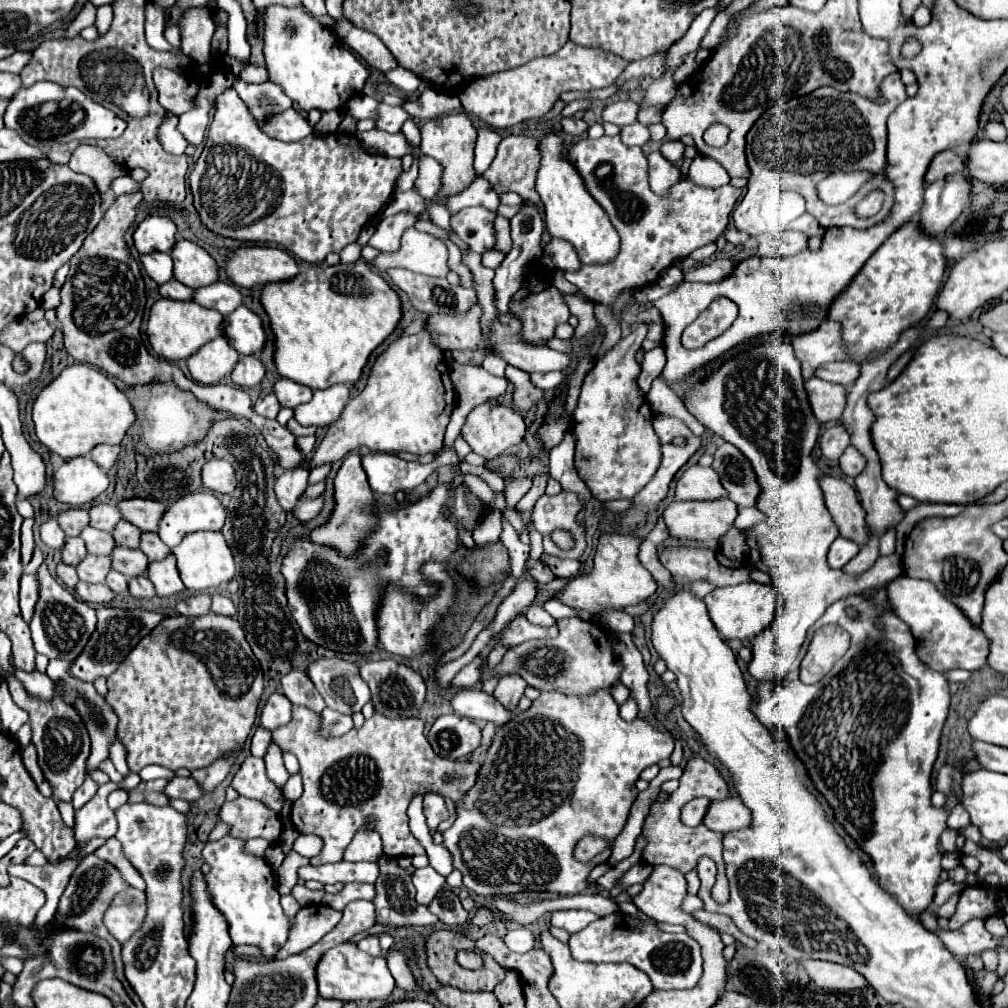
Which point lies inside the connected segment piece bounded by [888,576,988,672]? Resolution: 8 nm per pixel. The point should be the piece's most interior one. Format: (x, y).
(945, 639)

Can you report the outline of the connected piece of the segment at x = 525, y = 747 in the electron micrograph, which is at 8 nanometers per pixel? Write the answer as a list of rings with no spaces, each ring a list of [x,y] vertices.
[[[598,690],[590,696],[542,692],[530,710],[516,714],[516,718],[496,730],[474,788],[456,802],[456,820],[442,832],[442,844],[450,850],[454,868],[462,872],[466,890],[474,890],[474,894],[484,898],[526,890],[548,890],[562,896],[580,894],[586,888],[590,870],[600,864],[596,858],[594,864],[574,860],[574,848],[580,836],[598,836],[610,844],[606,852],[612,852],[612,844],[624,830],[628,812],[638,796],[636,780],[640,772],[662,758],[670,758],[672,750],[674,738],[662,730],[656,736],[650,720],[640,720],[638,716],[632,724],[624,722],[608,690]]]

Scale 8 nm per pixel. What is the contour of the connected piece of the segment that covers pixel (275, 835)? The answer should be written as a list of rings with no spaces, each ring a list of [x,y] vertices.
[[[236,798],[234,802],[224,802],[220,810],[220,820],[230,824],[230,836],[240,840],[264,838],[268,842],[278,842],[282,824],[278,814],[260,804],[258,800]]]

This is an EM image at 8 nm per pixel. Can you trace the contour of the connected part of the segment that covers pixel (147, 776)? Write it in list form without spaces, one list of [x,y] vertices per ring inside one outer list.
[[[146,766],[144,770],[140,770],[140,778],[142,780],[154,780],[154,778],[166,778],[172,780],[176,774],[172,770],[166,770],[162,766]]]

